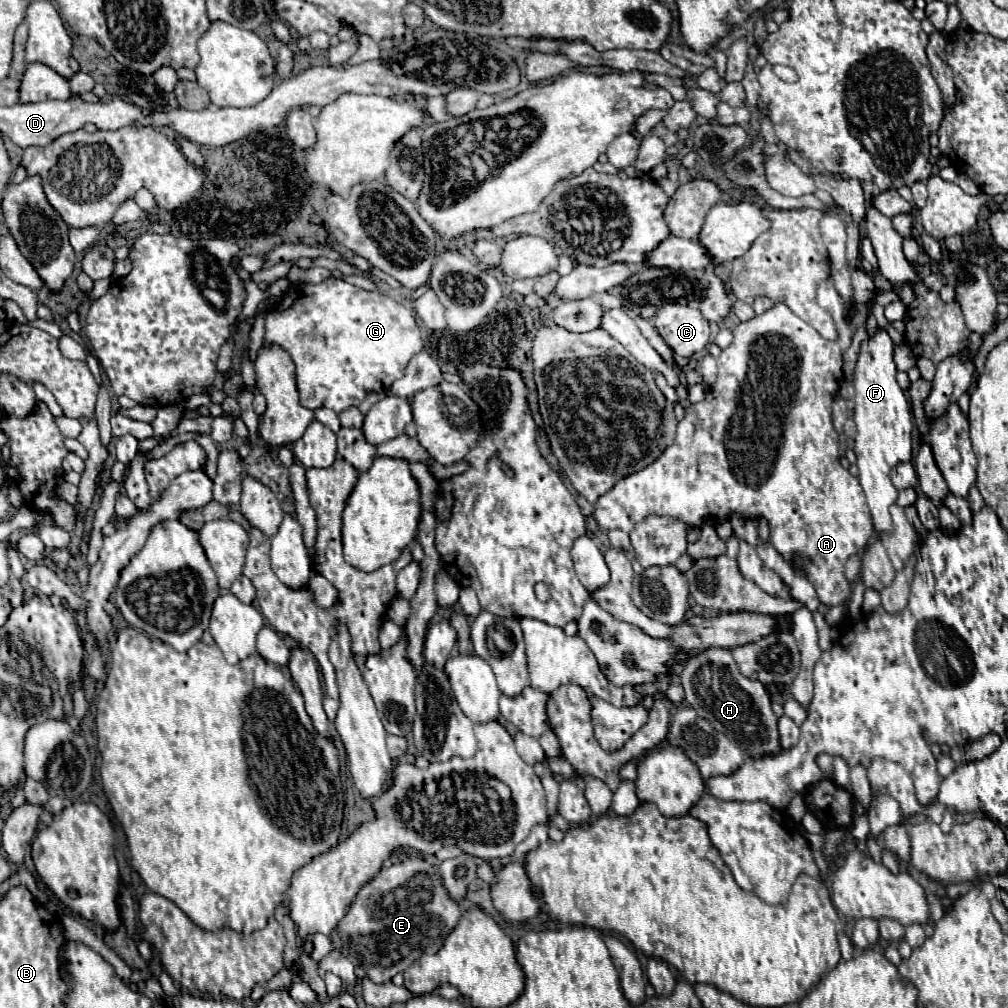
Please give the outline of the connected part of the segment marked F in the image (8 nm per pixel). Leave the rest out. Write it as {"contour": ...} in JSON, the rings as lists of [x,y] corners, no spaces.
{"contour":[[[879,331],[873,339],[863,341],[855,367],[855,455],[859,467],[859,483],[871,509],[873,527],[877,533],[891,533],[889,507],[897,501],[897,489],[891,483],[889,471],[903,461],[911,461],[911,431],[913,415],[903,389],[897,385],[897,369],[893,363],[893,343],[887,331]]]}

